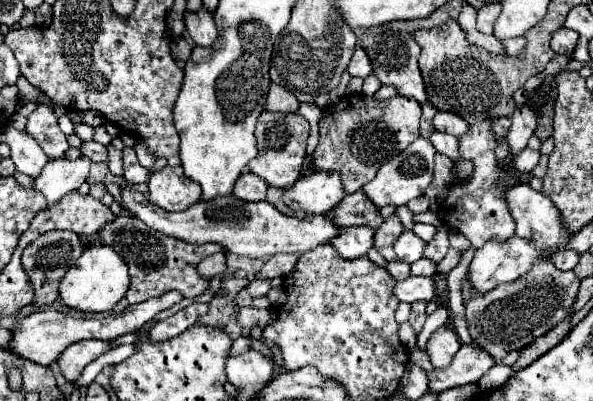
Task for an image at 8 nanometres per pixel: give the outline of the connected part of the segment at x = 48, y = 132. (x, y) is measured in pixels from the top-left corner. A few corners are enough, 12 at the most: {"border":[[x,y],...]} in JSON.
{"border":[[49,105],[31,111],[25,131],[49,159],[69,149]]}

